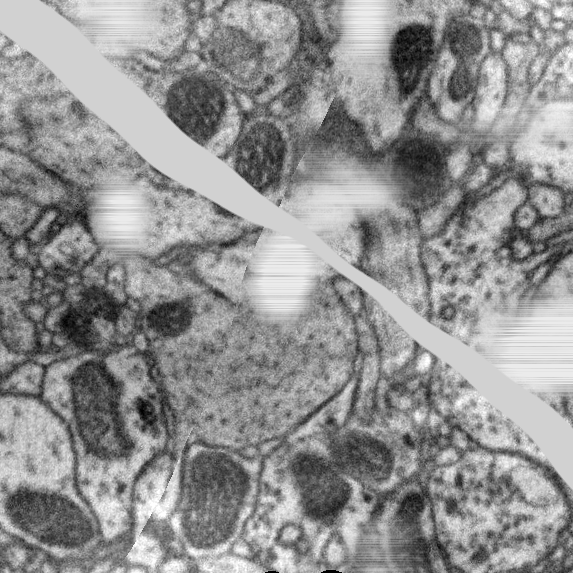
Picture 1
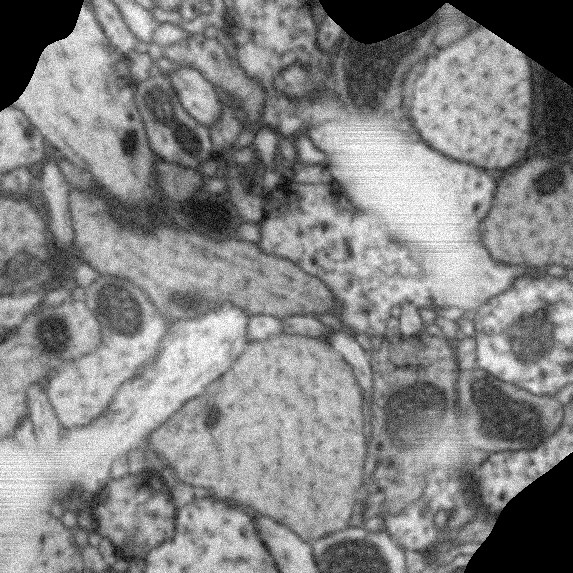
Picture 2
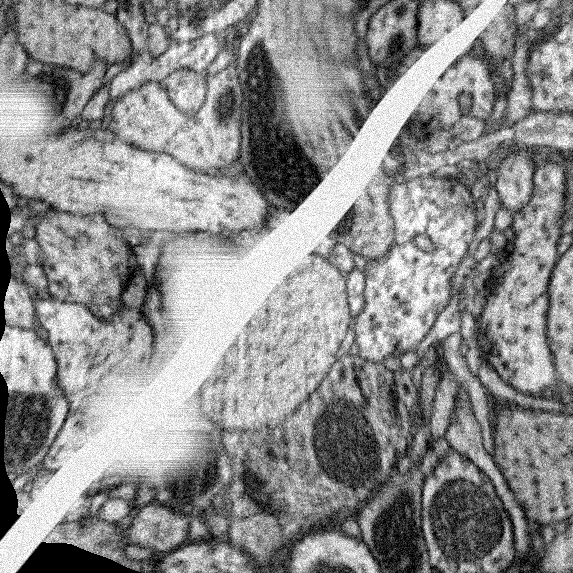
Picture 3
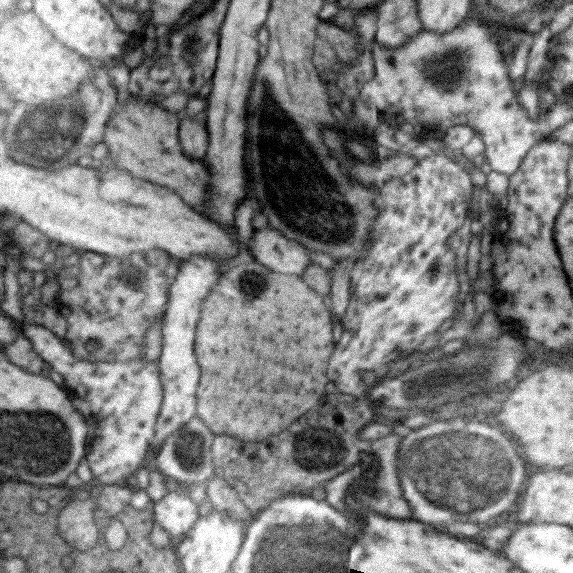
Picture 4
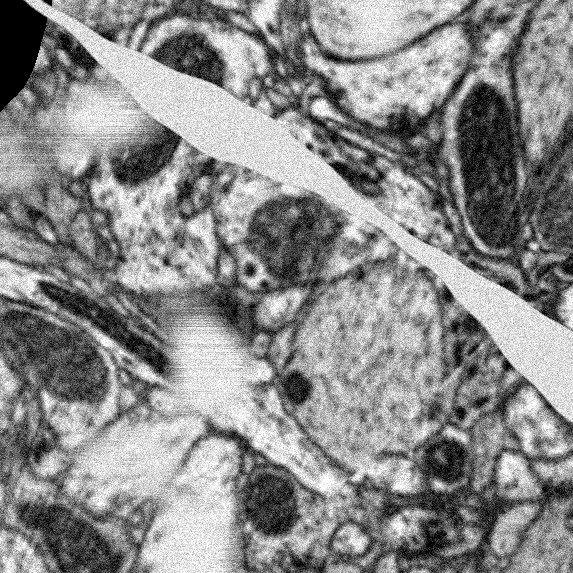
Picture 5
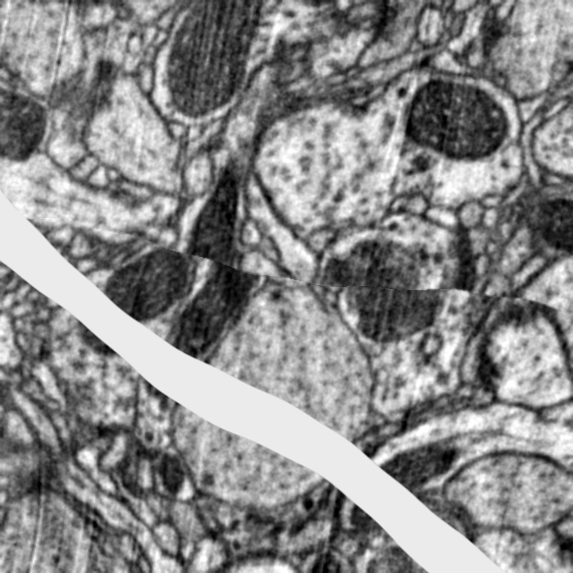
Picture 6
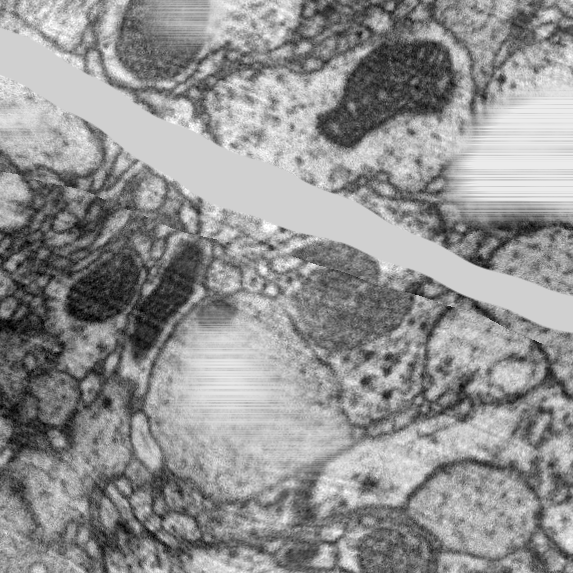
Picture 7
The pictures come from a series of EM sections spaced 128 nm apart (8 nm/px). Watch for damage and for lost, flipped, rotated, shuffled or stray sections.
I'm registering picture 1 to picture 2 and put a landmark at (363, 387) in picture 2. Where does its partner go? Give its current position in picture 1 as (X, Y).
(347, 395)

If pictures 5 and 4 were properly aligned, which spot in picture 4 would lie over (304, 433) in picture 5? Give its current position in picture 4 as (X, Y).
(216, 298)

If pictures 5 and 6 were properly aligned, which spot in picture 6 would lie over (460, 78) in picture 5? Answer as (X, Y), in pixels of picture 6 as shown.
(523, 411)

